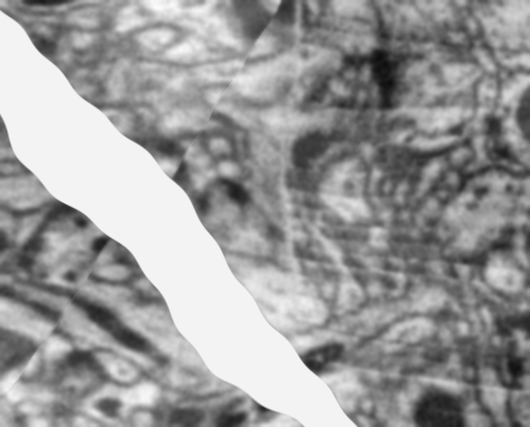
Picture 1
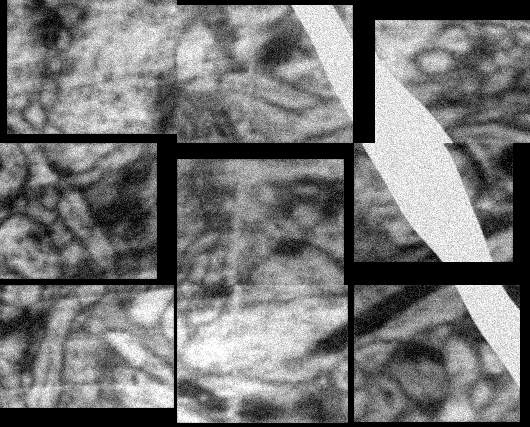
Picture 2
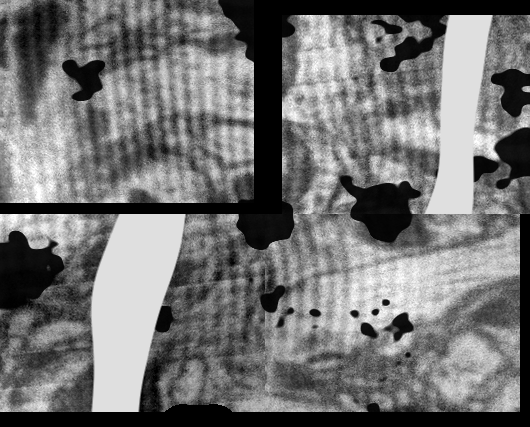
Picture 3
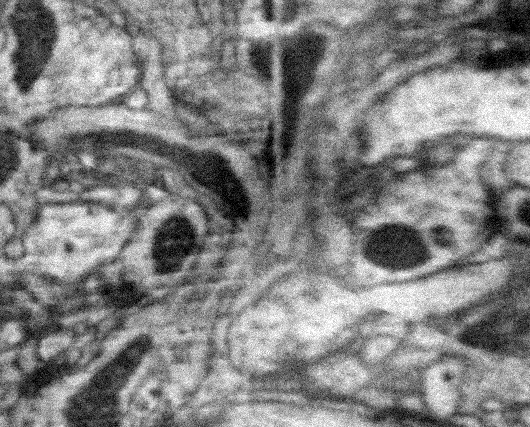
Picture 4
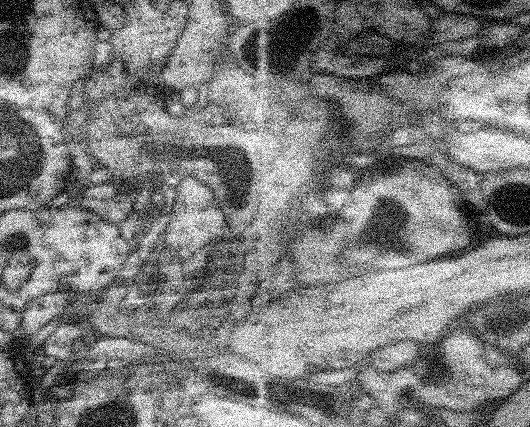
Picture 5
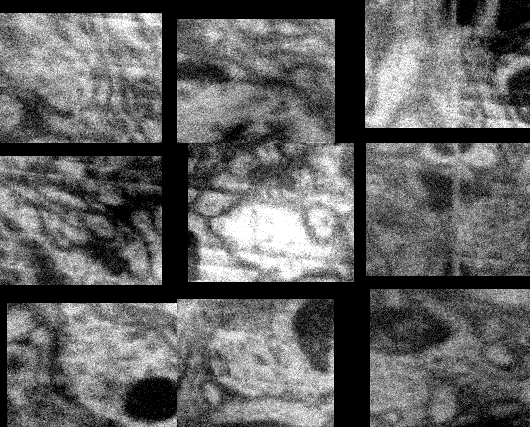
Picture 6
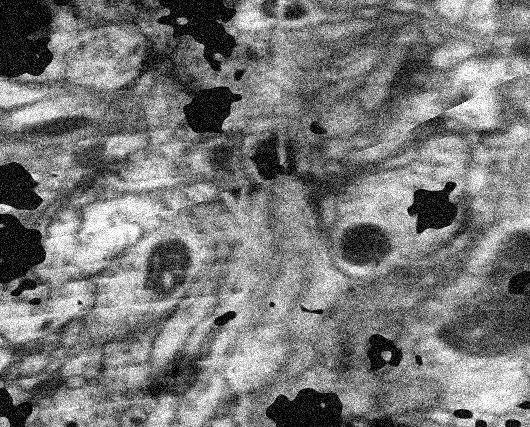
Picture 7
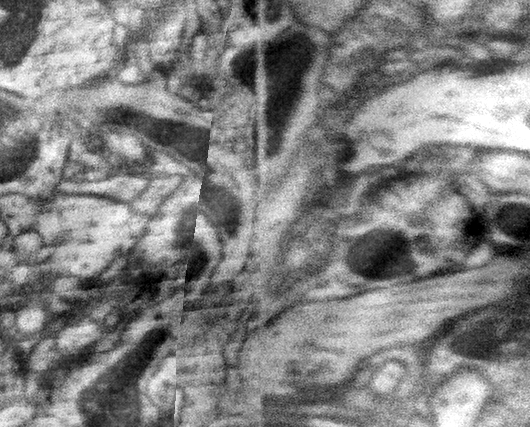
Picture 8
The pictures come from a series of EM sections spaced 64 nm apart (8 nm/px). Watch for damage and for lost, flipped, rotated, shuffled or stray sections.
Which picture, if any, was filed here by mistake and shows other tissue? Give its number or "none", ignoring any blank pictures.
none

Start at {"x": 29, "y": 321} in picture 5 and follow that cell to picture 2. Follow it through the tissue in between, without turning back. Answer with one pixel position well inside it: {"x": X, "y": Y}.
{"x": 22, "y": 289}

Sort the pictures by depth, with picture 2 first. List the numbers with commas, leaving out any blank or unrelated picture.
2, 1, 5, 3, 8, 4, 6, 7

